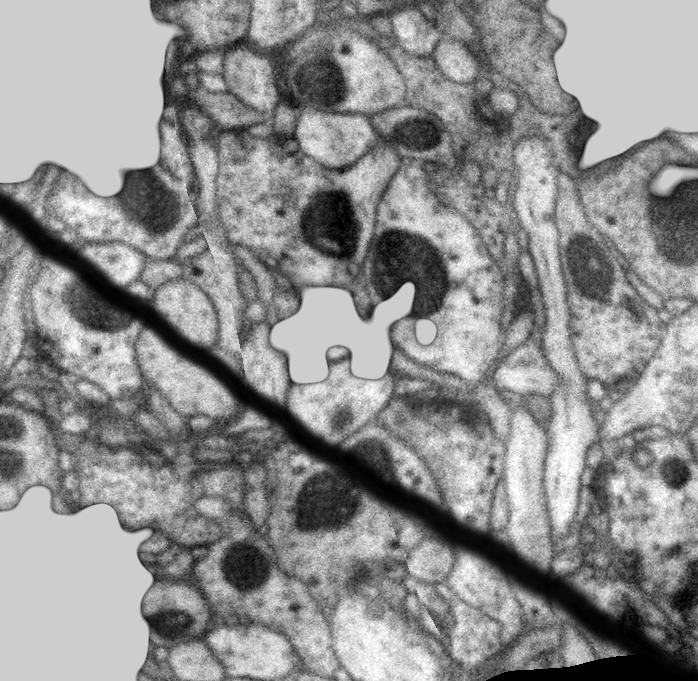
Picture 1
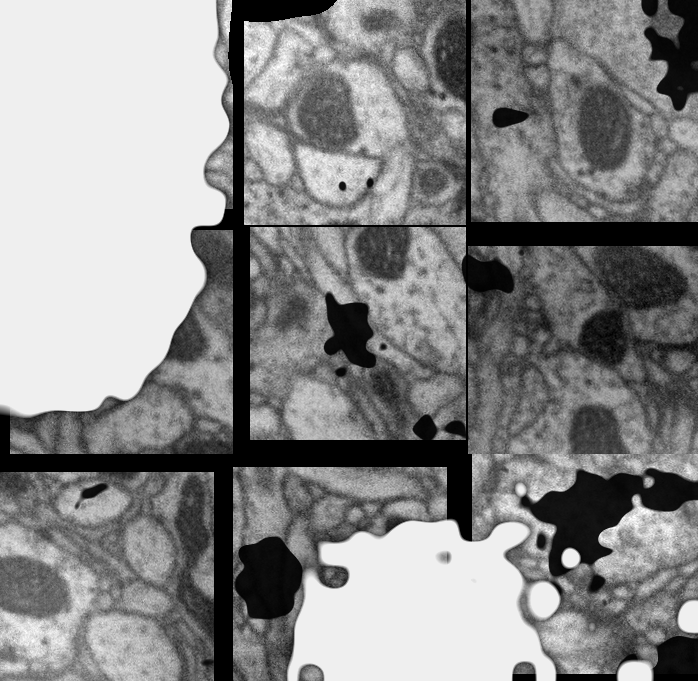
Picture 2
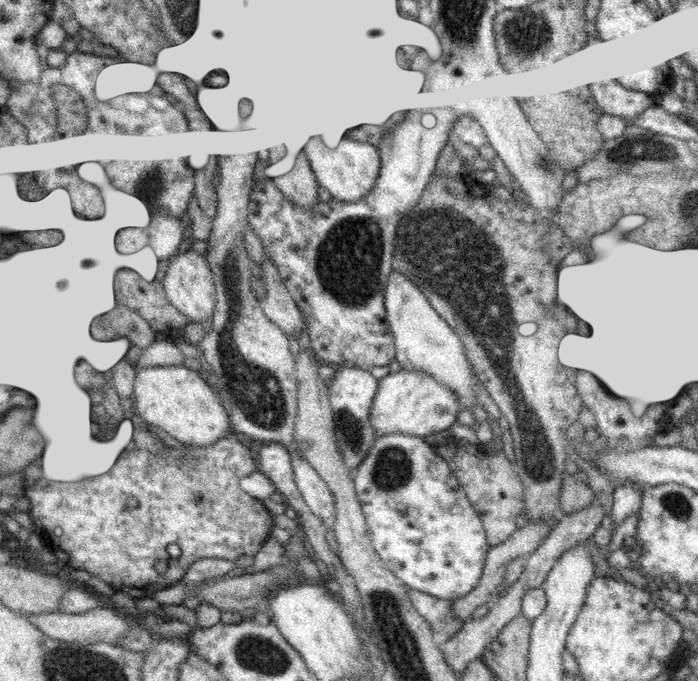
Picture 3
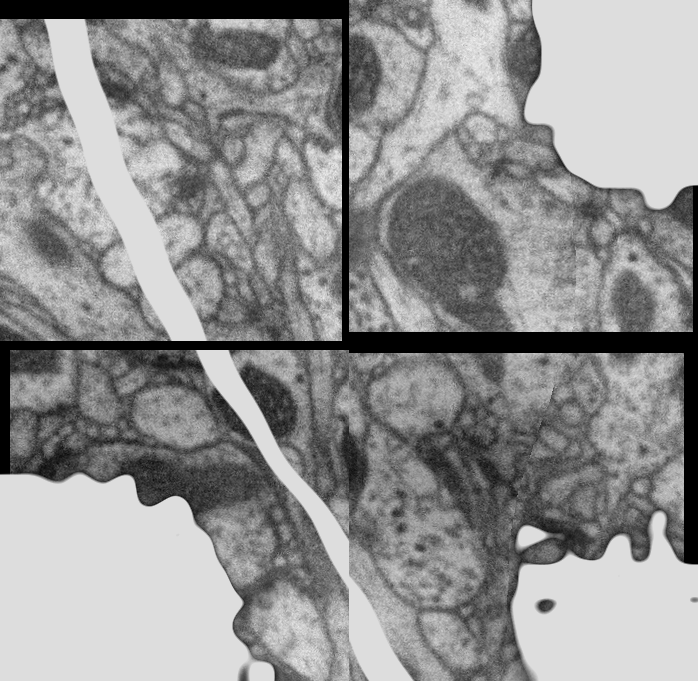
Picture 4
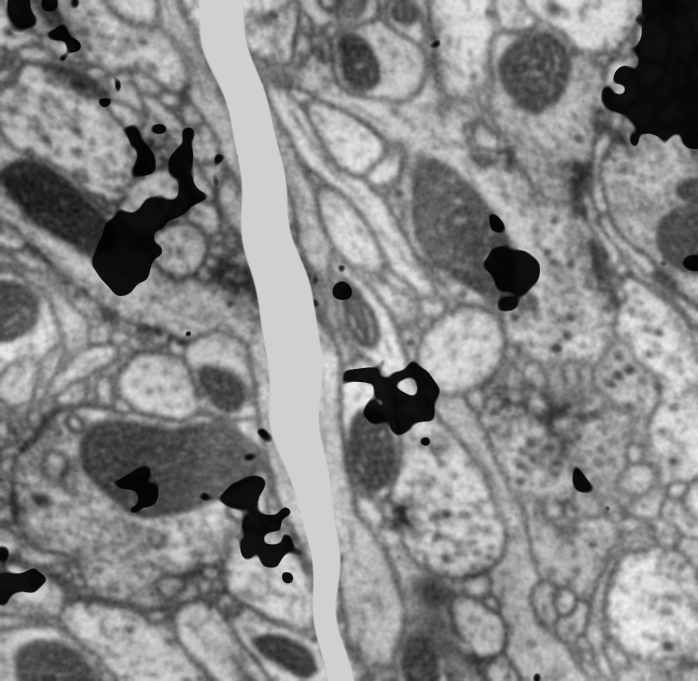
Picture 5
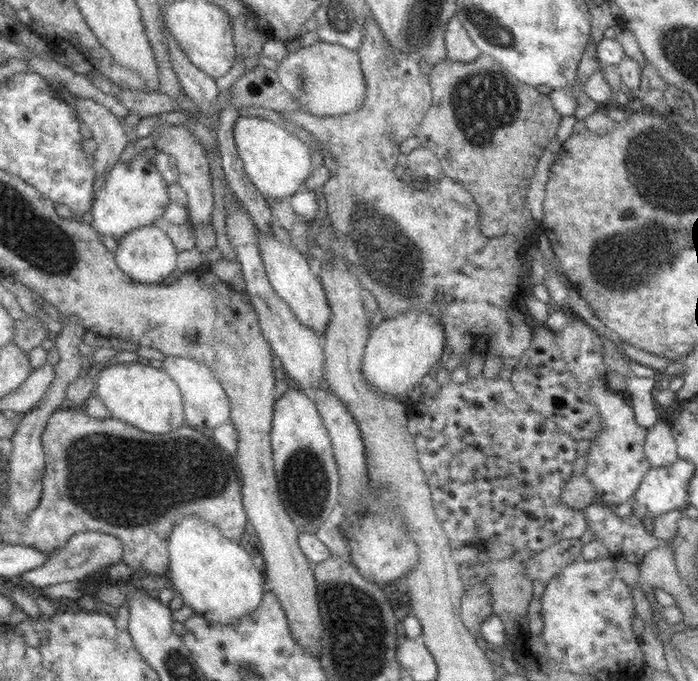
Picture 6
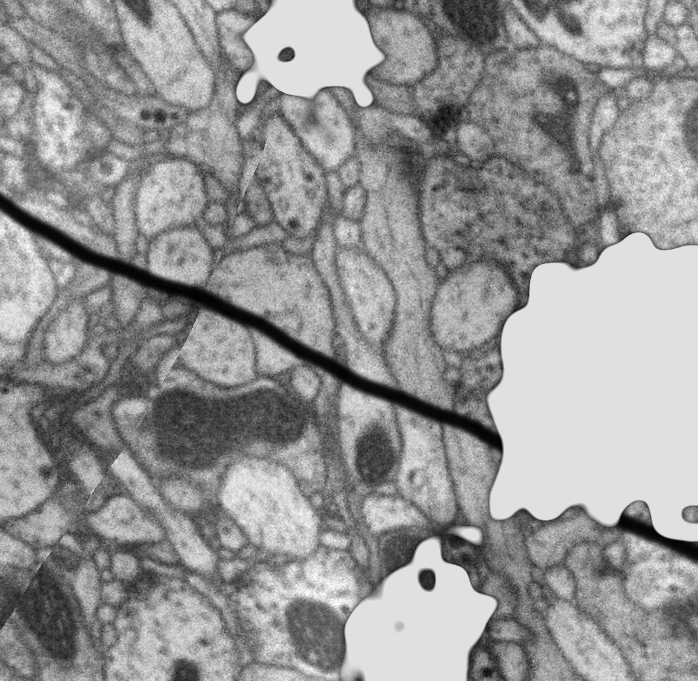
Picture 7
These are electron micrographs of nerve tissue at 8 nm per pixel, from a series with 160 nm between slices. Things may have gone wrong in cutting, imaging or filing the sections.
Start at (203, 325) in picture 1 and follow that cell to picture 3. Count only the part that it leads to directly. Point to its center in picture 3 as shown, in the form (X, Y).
(188, 284)

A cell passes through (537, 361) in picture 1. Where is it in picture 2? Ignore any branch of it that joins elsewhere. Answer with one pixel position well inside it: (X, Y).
(558, 214)

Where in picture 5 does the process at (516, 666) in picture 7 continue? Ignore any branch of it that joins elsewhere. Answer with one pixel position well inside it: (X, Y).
(503, 678)

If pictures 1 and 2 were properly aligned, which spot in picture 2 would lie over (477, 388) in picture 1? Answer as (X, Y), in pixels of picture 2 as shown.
(475, 202)

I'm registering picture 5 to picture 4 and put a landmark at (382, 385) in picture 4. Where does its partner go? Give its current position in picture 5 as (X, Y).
(413, 354)

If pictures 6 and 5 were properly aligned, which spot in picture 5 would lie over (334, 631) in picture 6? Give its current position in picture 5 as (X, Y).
(405, 611)

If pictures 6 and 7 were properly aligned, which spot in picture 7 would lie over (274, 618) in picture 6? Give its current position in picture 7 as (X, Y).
(340, 576)

